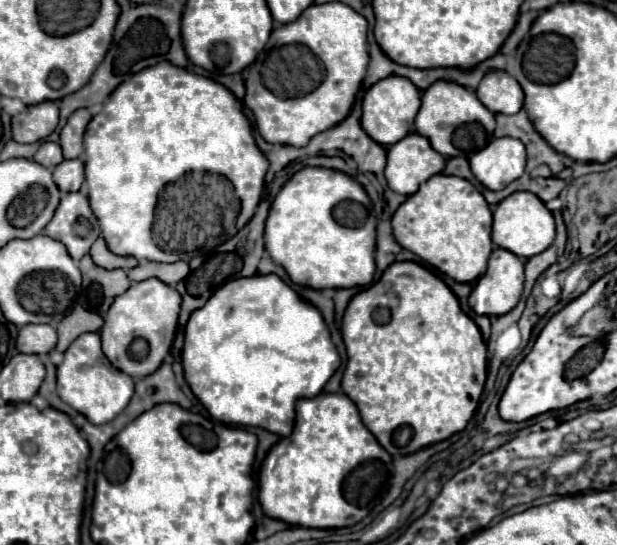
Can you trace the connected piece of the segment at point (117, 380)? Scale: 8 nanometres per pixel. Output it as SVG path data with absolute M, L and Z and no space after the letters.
M98 333L80 335L64 353L64 361L58 365L58 397L82 413L90 423L102 425L112 421L124 407L130 403L134 395L134 381L130 375L124 375L120 369L114 369L112 363L104 357L100 349Z

